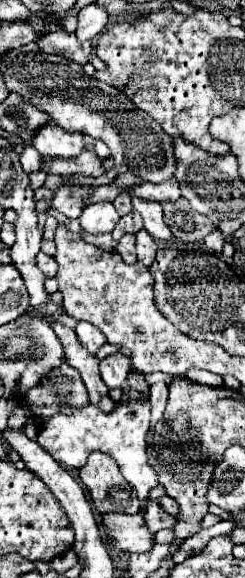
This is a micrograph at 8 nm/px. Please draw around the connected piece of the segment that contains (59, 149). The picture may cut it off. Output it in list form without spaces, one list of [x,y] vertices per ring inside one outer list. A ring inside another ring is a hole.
[[[54,122],[44,124],[32,134],[32,146],[42,156],[78,156],[84,150],[84,136],[78,132],[66,132]]]

